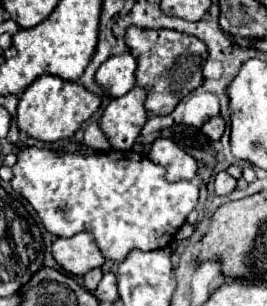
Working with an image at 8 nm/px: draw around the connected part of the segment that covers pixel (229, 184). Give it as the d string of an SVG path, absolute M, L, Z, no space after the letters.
M221 171L215 177L215 195L229 195L237 187L237 179L231 177L229 173Z

